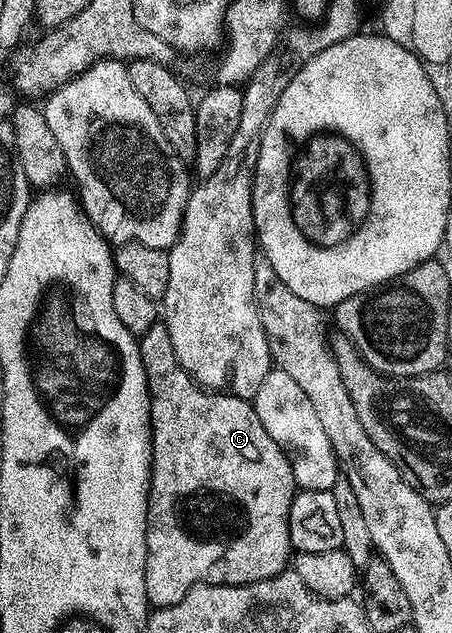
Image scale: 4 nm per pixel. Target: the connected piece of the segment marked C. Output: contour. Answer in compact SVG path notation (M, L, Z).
M158 321L139 336L141 348L141 364L145 370L145 381L149 386L149 434L151 436L151 470L149 472L149 512L147 513L147 557L145 558L145 588L150 604L154 608L170 607L183 601L190 589L202 585L220 585L238 587L244 583L258 583L264 579L275 577L286 570L291 563L289 546L289 509L295 494L295 484L291 465L287 457L267 437L267 429L263 429L263 421L255 413L252 402L240 399L238 395L222 395L206 391L197 386L190 375L179 365L175 357L175 349L171 345L171 333L167 333L164 322Z

